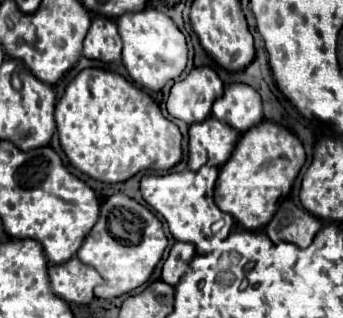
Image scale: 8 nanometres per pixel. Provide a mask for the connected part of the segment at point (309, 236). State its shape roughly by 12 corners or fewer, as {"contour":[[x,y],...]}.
{"contour":[[285,199],[265,233],[309,247],[321,219]]}

